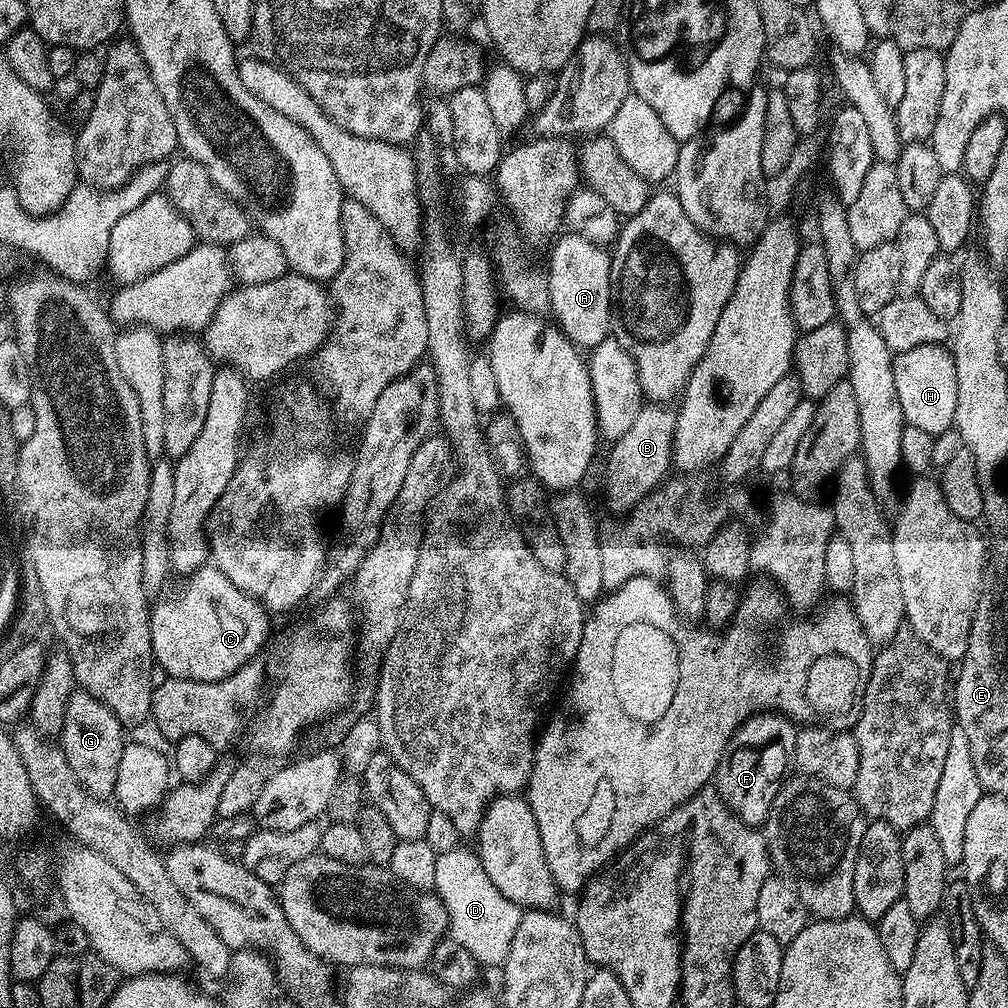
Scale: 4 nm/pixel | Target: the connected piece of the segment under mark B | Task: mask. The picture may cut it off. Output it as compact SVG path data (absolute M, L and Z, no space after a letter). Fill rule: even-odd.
M652 402L644 406L630 430L611 441L608 461L604 464L604 500L612 514L633 512L665 479L672 463L672 439L676 429L676 412ZM660 480L660 481L659 481Z

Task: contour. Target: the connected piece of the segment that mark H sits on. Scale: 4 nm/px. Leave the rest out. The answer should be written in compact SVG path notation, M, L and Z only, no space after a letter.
M944 344L914 346L914 350L895 353L892 357L894 390L902 406L905 424L926 430L933 438L941 436L956 422L958 374L951 351Z

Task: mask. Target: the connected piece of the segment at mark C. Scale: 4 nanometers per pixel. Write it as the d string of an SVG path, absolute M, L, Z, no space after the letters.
M211 562L199 568L197 572L191 573L185 580L188 581L181 586L177 596L165 595L151 605L152 654L155 663L159 667L161 664L168 671L165 673L169 677L178 680L218 682L261 655L260 647L268 640L270 613L252 596L238 590L238 586L234 586L234 582L230 582L226 574L222 574L222 570L218 570Z

